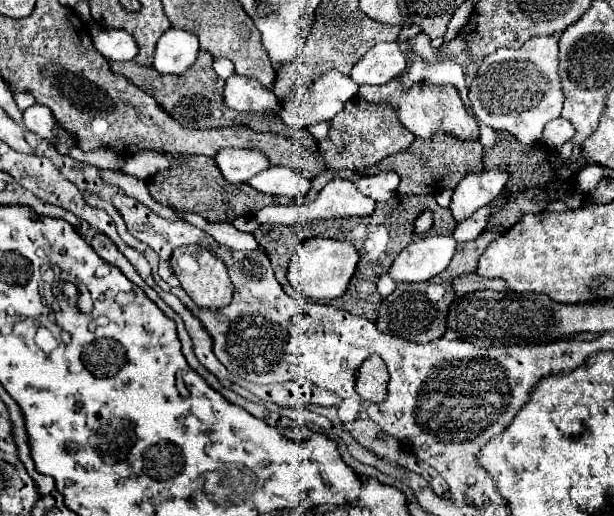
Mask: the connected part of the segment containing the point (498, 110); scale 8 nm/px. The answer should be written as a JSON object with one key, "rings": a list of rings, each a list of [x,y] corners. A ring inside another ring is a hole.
{"rings":[[[532,37],[520,49],[498,49],[484,57],[476,81],[470,85],[470,101],[484,125],[506,129],[524,145],[540,141],[544,125],[560,117],[564,103],[558,75],[558,37]]]}

